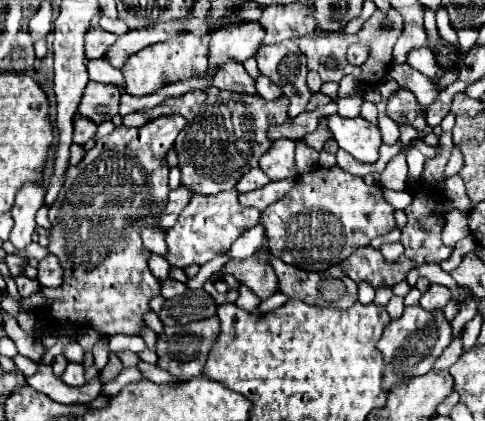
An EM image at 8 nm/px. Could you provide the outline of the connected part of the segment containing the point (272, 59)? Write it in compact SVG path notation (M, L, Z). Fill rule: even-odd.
M285 41L279 45L263 45L255 55L259 71L267 75L291 99L291 117L305 111L311 91L307 87L307 59L297 43Z

